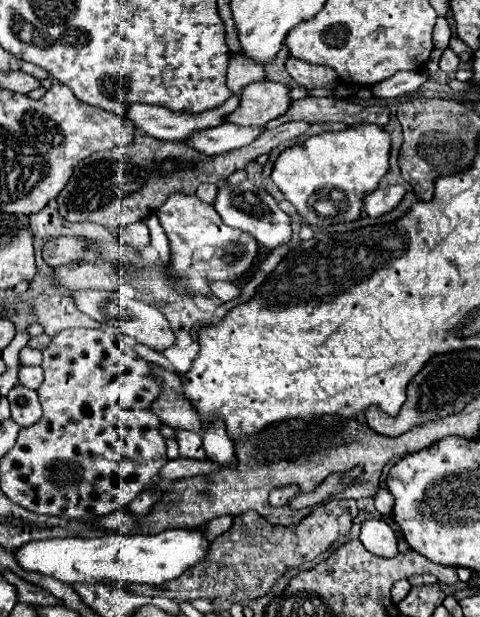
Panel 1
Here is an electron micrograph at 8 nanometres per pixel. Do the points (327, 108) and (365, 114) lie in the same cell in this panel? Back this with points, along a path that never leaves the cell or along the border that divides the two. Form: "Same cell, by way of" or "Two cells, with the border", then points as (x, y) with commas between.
Same cell, by way of (327, 109)

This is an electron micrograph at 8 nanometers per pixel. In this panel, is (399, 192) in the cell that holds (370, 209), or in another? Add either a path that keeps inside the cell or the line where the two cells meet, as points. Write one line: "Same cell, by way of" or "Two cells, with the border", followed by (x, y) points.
Same cell, by way of (384, 208)

